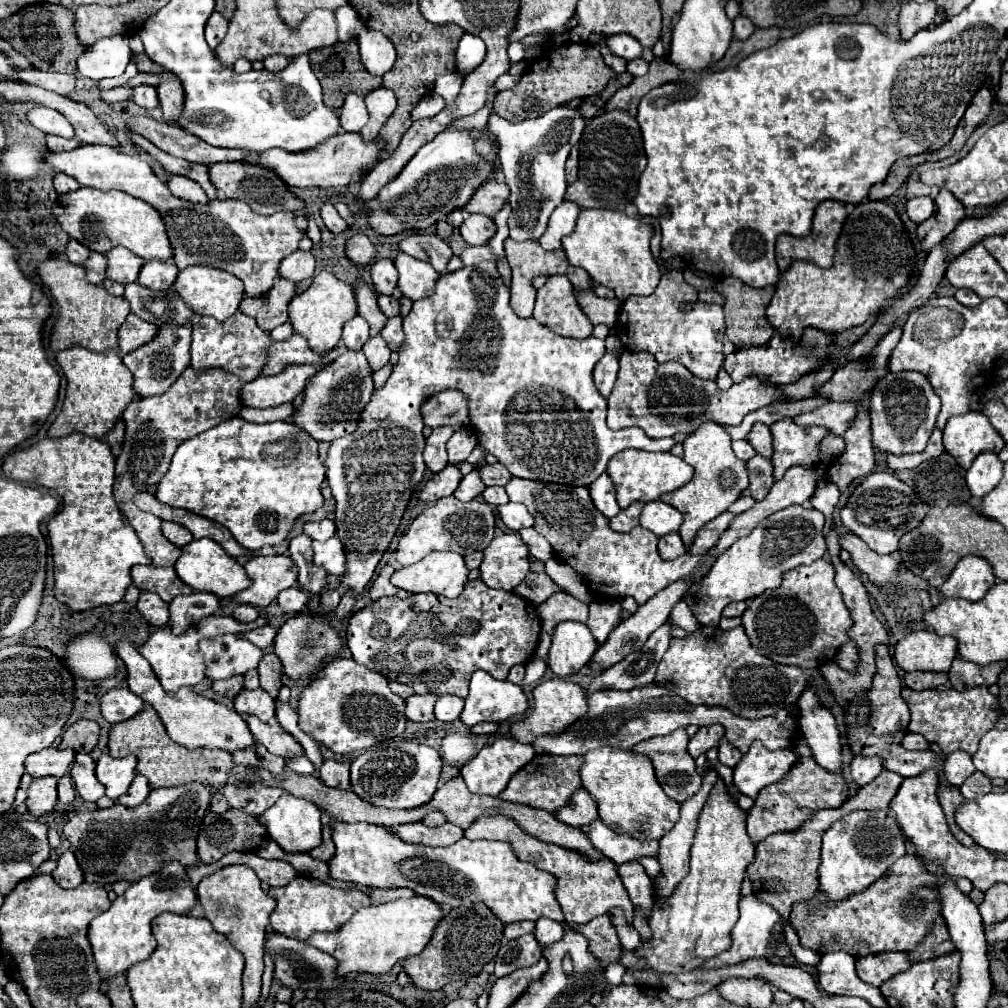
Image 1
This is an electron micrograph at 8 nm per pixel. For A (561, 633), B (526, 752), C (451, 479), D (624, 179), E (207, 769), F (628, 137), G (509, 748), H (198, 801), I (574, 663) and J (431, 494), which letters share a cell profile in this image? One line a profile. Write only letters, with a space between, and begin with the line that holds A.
A I
B G
C J
D F
E
H

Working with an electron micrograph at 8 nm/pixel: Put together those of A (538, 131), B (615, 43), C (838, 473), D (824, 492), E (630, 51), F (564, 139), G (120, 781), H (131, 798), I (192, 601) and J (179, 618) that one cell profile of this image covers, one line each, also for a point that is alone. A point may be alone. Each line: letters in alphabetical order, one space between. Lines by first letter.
A F
B E
C
D
G
H
I J

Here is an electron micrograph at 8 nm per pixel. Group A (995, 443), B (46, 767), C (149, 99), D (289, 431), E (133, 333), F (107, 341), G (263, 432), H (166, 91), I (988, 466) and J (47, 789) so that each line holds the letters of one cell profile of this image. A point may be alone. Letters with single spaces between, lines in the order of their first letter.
A
B
C
D G
E
F
H
I
J

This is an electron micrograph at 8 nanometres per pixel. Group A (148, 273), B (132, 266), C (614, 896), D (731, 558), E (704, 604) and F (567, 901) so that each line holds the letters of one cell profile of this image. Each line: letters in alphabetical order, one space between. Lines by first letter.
A
B
C F
D E

